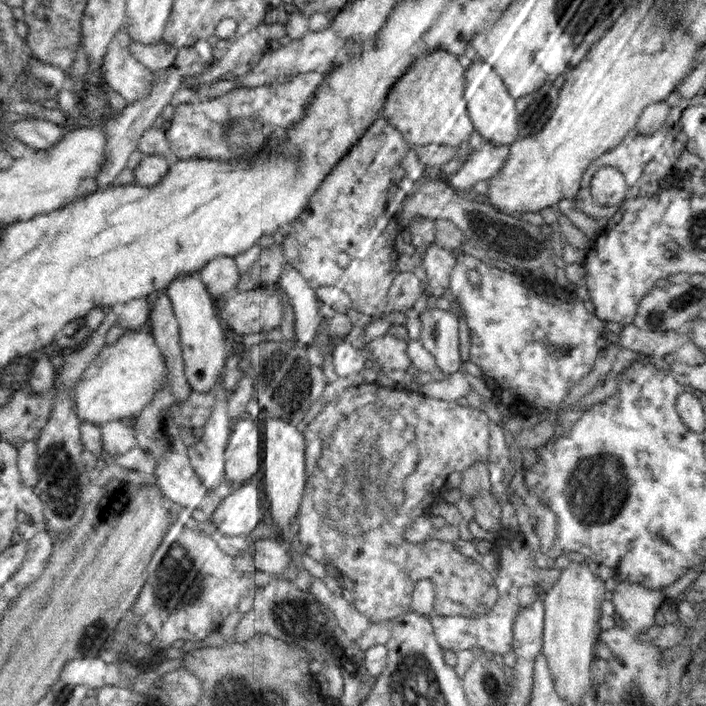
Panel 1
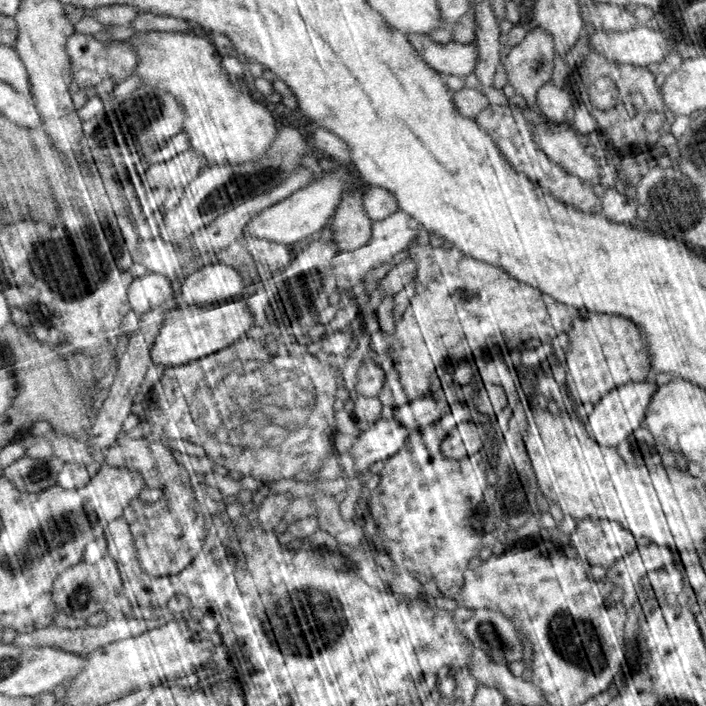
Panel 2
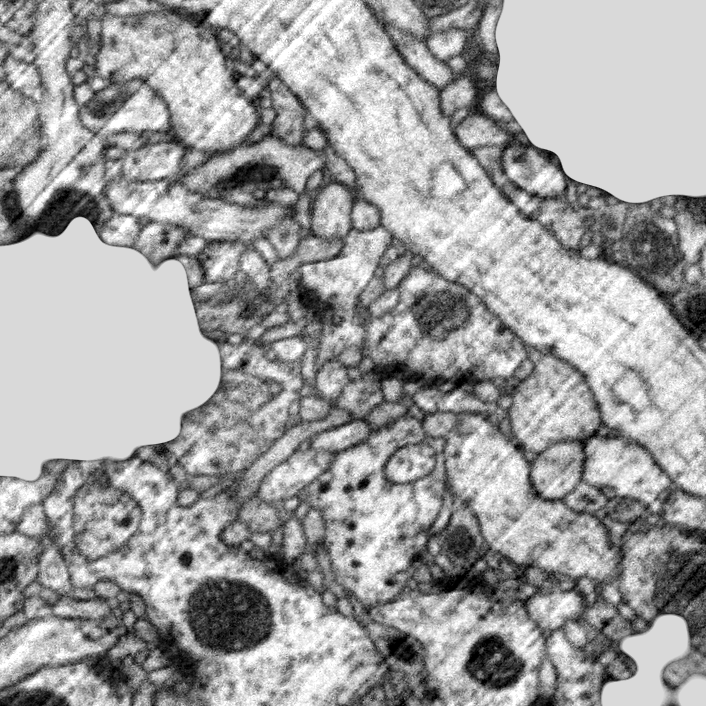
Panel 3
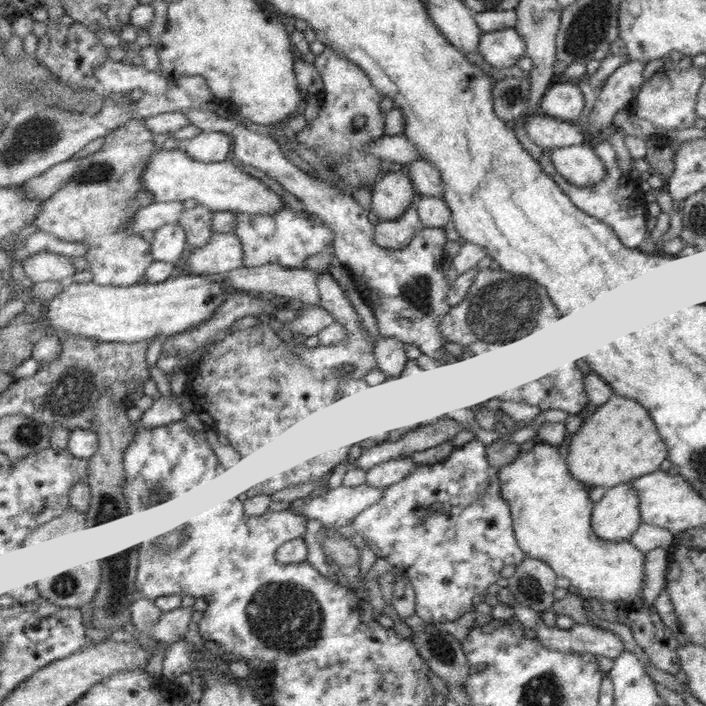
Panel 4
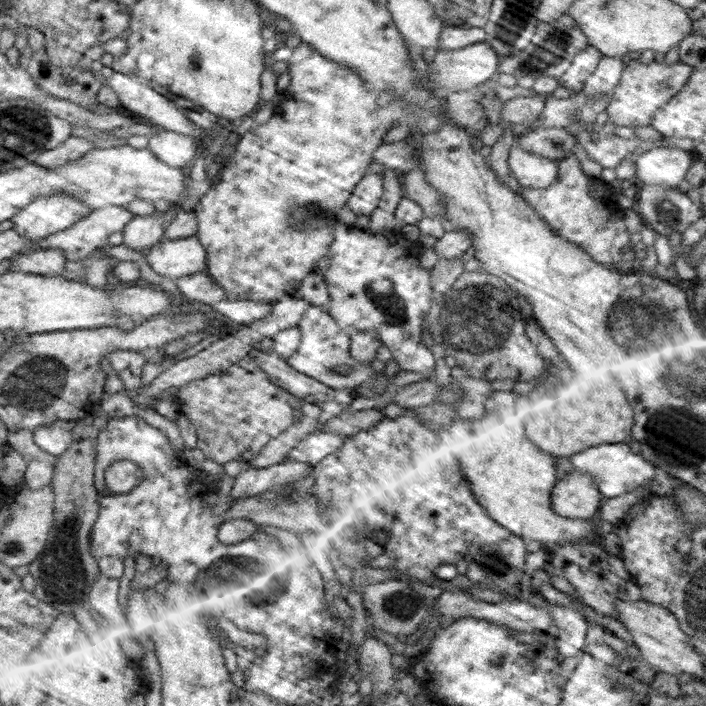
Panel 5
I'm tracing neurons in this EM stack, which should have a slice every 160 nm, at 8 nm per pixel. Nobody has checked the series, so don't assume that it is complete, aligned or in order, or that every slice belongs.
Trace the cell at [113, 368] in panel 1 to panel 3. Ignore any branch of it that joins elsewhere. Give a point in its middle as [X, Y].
[184, 63]

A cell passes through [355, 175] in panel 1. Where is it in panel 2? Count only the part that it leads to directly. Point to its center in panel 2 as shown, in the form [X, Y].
[463, 309]

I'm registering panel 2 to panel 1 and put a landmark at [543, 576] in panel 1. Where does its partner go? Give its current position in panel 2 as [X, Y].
[206, 606]

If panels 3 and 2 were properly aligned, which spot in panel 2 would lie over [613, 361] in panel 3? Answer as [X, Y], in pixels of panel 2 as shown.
[647, 314]

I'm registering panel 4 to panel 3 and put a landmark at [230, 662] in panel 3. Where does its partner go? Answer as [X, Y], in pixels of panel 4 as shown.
[289, 673]

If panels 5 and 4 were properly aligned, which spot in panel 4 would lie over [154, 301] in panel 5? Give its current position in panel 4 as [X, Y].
[181, 299]

